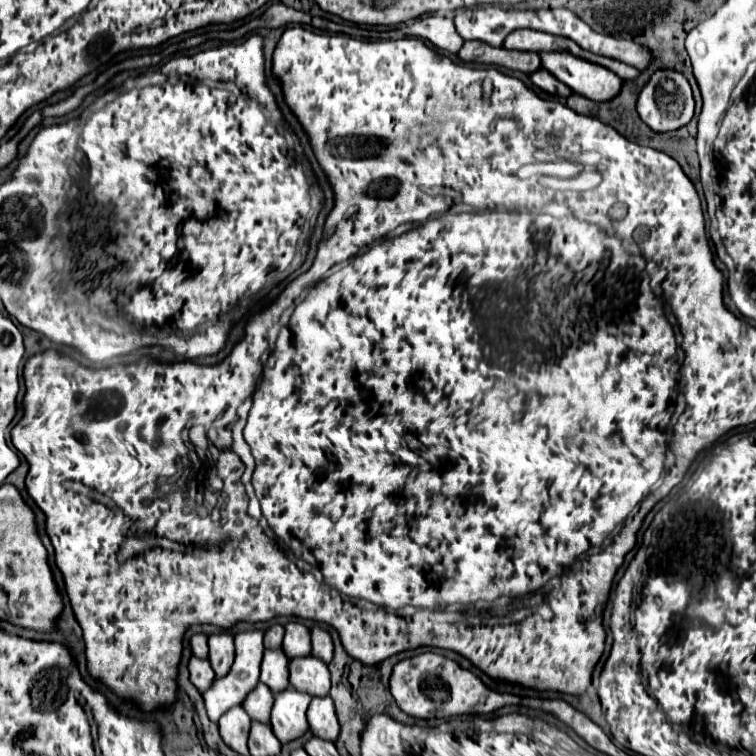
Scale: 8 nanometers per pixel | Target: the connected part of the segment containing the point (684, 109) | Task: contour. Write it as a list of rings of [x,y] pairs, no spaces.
[[[658,69],[650,75],[650,79],[644,83],[638,101],[636,101],[636,109],[640,113],[640,119],[654,131],[664,133],[664,131],[676,131],[682,125],[686,125],[692,115],[694,115],[694,99],[692,99],[692,89],[688,79],[674,71],[674,69]]]

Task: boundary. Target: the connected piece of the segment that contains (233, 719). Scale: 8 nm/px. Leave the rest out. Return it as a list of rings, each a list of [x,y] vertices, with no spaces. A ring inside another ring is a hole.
[[[236,705],[232,709],[228,709],[218,725],[220,725],[220,735],[222,739],[226,741],[228,747],[232,747],[234,751],[242,753],[242,755],[248,755],[248,747],[246,747],[246,741],[248,741],[248,731],[250,731],[250,717],[248,713],[244,711],[244,707]]]

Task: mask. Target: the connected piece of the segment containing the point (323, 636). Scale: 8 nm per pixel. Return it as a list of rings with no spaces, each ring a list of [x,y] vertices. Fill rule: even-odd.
[[[320,625],[312,627],[312,655],[316,655],[318,659],[322,659],[324,663],[332,661],[332,637],[326,629],[322,629]]]

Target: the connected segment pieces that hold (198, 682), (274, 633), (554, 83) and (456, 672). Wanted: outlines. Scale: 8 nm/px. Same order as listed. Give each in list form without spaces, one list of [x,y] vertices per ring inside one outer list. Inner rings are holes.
[[[192,655],[188,669],[190,669],[190,681],[198,687],[200,693],[206,691],[212,685],[212,679],[216,677],[210,661],[208,659],[200,659],[196,655]]]
[[[272,625],[264,633],[264,645],[266,645],[266,649],[278,649],[278,647],[282,647],[282,637],[284,637],[284,627],[282,625]]]
[[[544,69],[534,71],[534,73],[530,75],[530,81],[532,81],[536,87],[540,87],[542,91],[550,93],[550,95],[568,97],[568,95],[572,93],[572,89],[570,89],[570,87],[566,87],[564,83],[560,83],[554,75],[550,75],[550,73],[548,73],[548,71],[544,71]]]
[[[426,651],[396,663],[390,675],[390,693],[404,713],[420,719],[464,713],[490,713],[496,709],[496,705],[492,707],[486,703],[488,687],[480,681],[478,675],[434,651]]]

